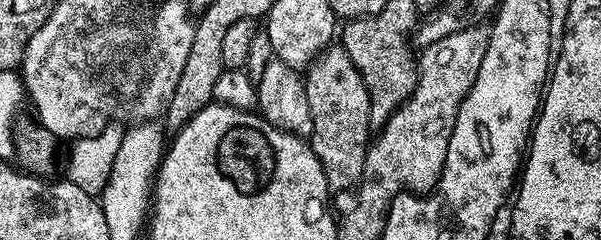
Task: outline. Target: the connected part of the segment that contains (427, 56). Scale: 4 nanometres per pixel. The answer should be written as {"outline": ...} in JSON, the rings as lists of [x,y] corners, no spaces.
{"outline":[[[478,27],[461,29],[421,50],[418,62],[418,86],[405,104],[382,127],[378,135],[379,139],[377,136],[376,142],[367,148],[362,173],[390,173],[390,181],[398,185],[401,193],[429,195],[438,188],[444,159],[448,155],[448,143],[456,127],[456,115],[460,111],[460,103],[464,103],[472,83],[476,83],[476,75],[480,75],[480,63],[484,63],[487,38],[480,30],[481,28]]]}

